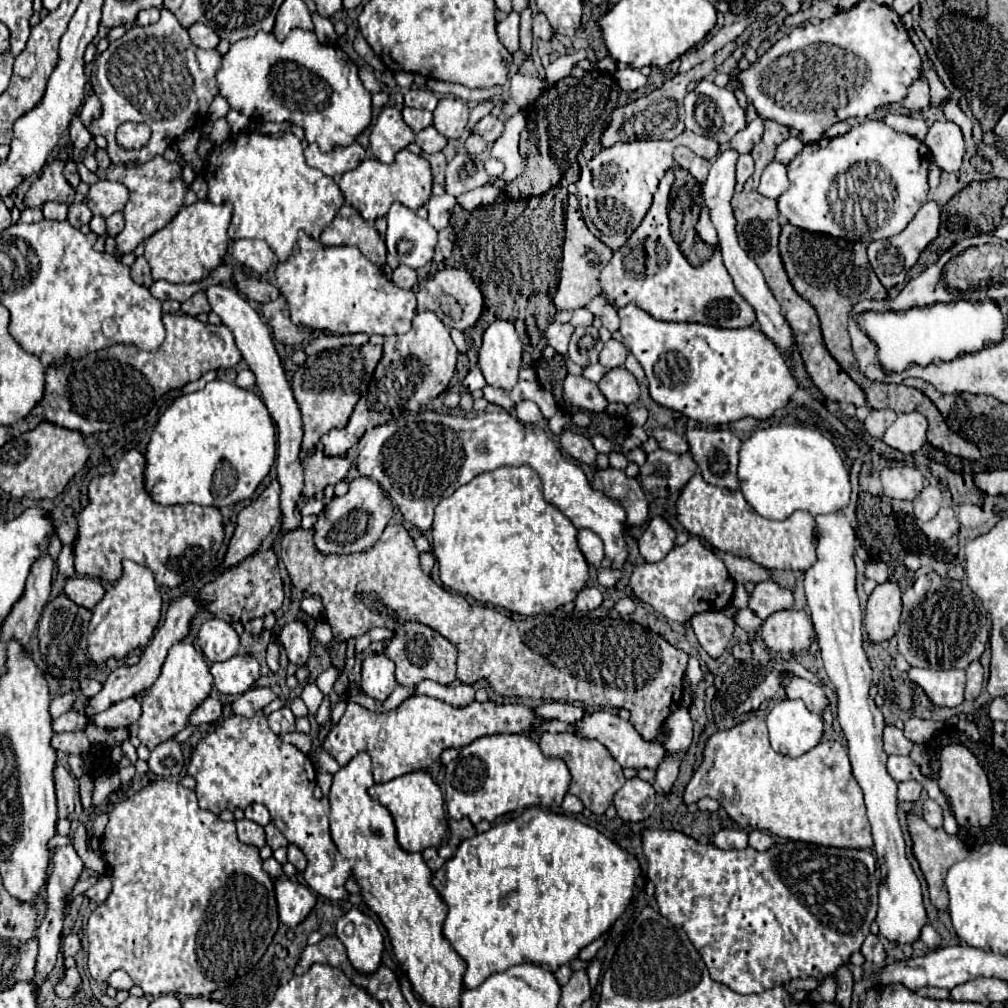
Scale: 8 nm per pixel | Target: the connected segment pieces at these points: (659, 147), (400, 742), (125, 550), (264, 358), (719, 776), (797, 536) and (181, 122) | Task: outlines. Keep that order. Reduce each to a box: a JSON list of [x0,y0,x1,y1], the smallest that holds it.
[[563,131,719,251],[323,695,541,783],[73,449,223,587],[207,285,303,529],[683,717,873,847],[677,473,817,571],[89,9,221,165]]

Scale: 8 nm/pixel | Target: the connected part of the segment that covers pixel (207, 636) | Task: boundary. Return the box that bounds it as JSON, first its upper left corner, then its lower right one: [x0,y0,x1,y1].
[197,617,239,663]

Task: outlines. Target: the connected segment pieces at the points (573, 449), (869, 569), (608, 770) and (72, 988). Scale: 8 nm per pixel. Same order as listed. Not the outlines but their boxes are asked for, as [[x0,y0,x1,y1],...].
[[559,431,597,467],[865,561,889,583],[539,733,625,815],[55,967,81,999]]

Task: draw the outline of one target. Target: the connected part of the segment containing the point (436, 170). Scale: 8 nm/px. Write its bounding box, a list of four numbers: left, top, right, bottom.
[421,153,447,185]

